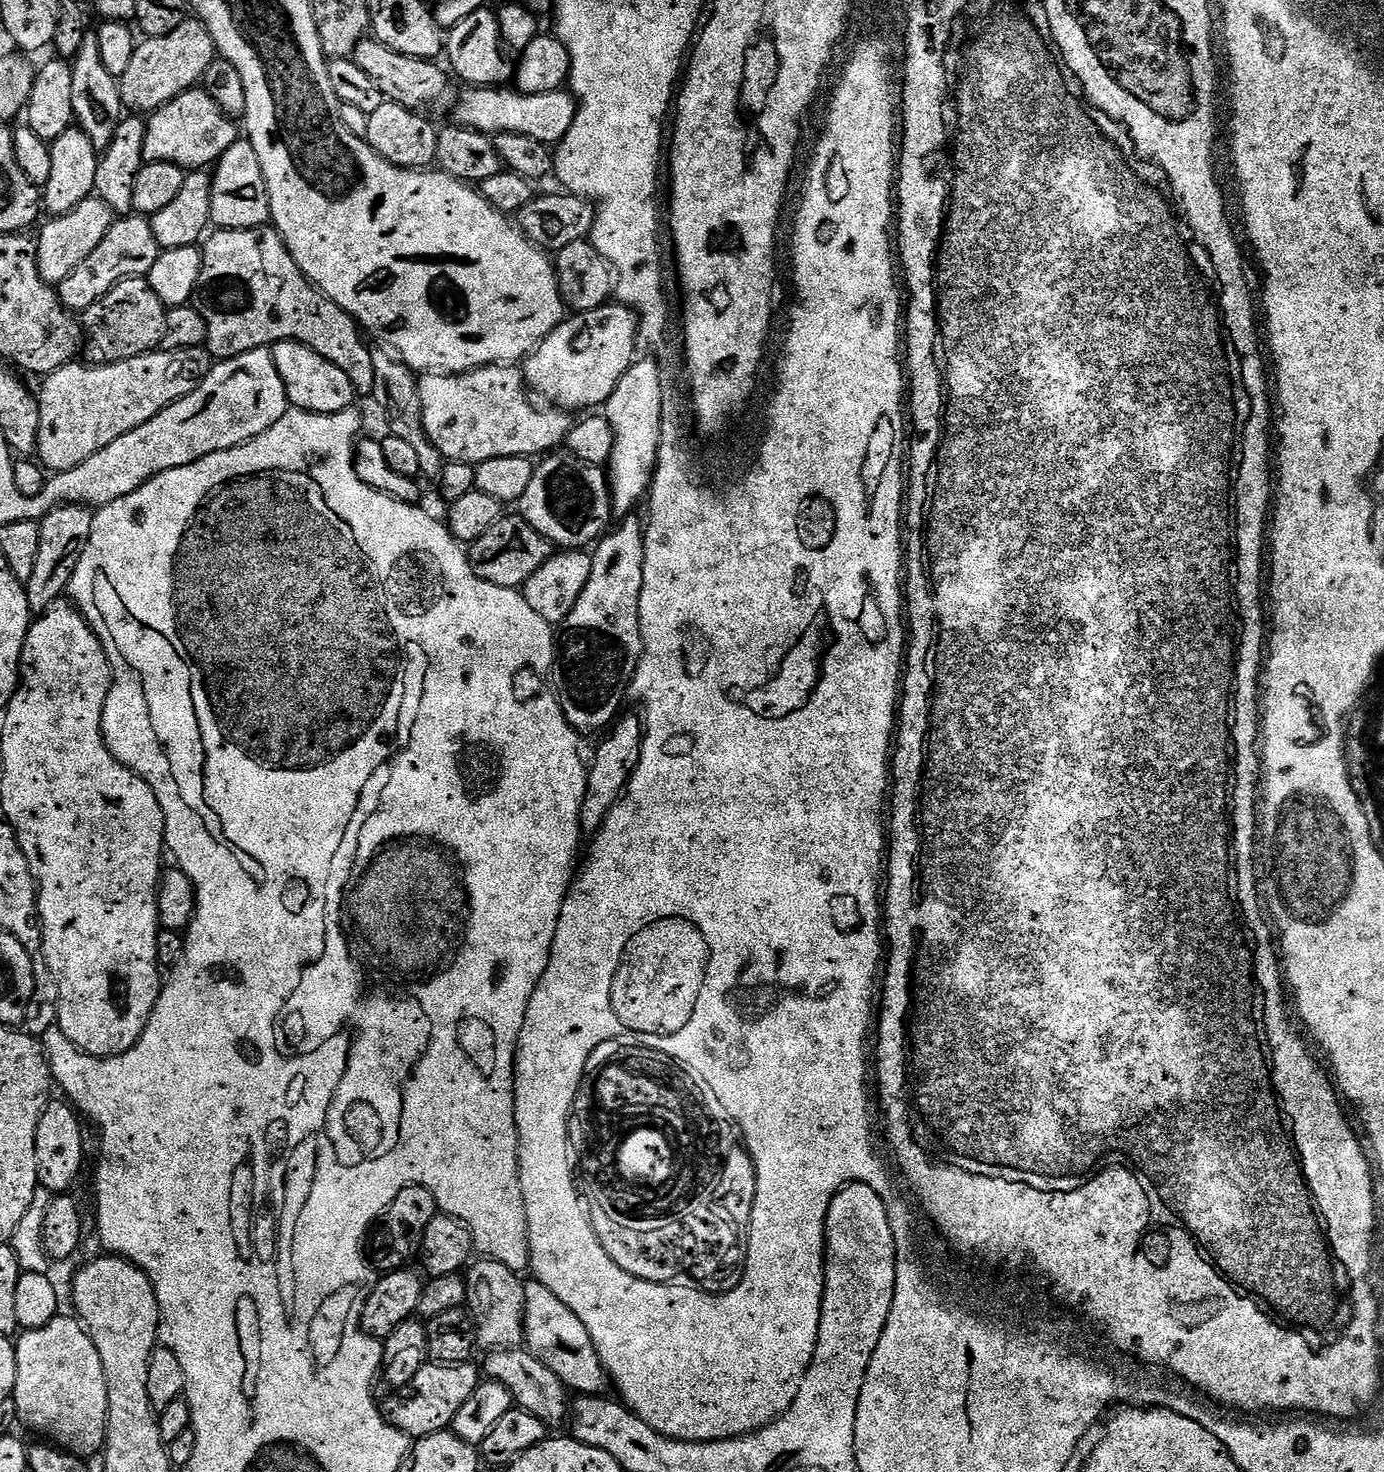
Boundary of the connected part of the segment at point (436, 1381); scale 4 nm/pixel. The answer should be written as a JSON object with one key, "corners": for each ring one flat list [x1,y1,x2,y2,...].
{"corners":[[427,1363,414,1379,406,1387,393,1391,392,1396,382,1400,384,1418,390,1426,394,1426,400,1432,404,1432,409,1438,429,1436,435,1432,443,1432,451,1429,452,1420,466,1406,470,1394,482,1382,482,1372,475,1363,441,1364]]}

